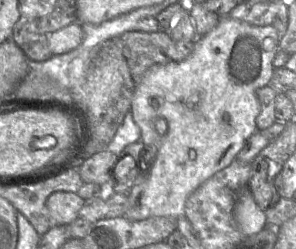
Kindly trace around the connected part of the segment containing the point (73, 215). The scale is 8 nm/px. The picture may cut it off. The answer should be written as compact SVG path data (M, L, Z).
M55 192L49 196L46 206L49 212L50 228L69 225L79 217L79 211L85 200L77 193Z

